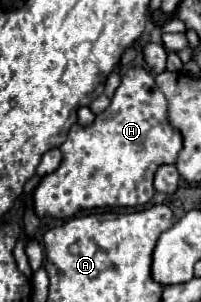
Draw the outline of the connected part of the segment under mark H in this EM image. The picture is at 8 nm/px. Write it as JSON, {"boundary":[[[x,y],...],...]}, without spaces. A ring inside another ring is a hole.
{"boundary":[[[131,67],[117,87],[111,105],[95,117],[93,125],[81,127],[75,123],[69,129],[67,141],[59,147],[63,153],[63,161],[57,171],[45,175],[37,189],[33,191],[33,203],[37,215],[53,215],[53,217],[73,217],[77,211],[95,209],[95,207],[139,207],[145,205],[155,189],[153,189],[153,173],[163,163],[175,163],[177,155],[183,147],[181,131],[177,131],[169,123],[169,103],[161,89],[155,85],[151,73],[143,67]]]}

